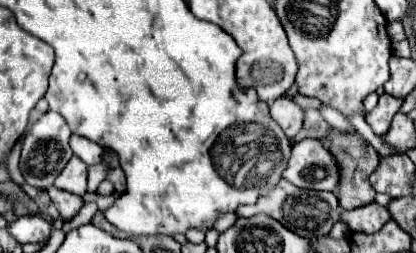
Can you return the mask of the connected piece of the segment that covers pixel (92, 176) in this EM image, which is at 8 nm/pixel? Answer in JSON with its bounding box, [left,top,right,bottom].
[89,160,109,192]

